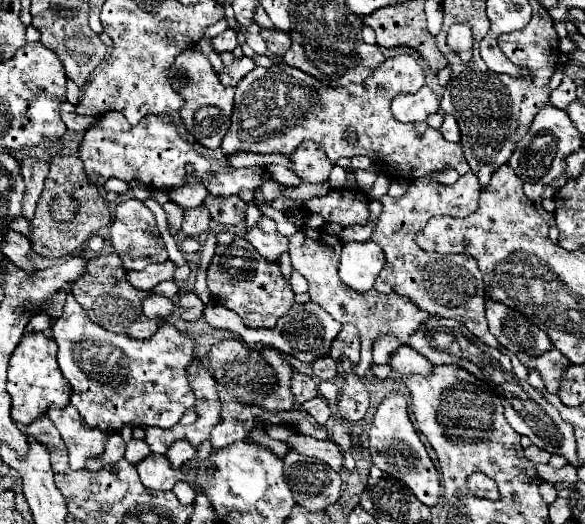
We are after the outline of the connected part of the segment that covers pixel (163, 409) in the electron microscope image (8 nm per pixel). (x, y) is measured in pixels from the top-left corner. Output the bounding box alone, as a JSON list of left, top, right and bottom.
[53,293,197,433]

